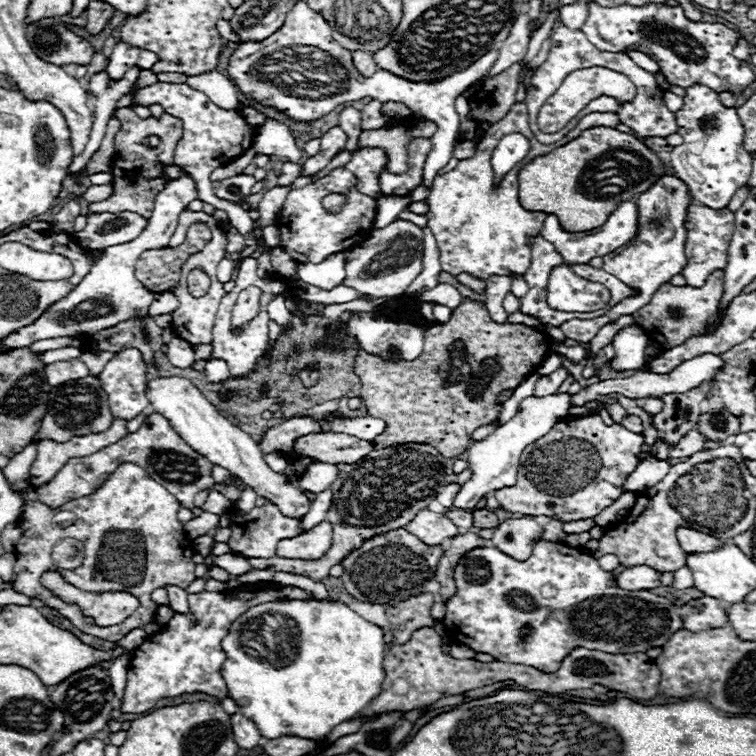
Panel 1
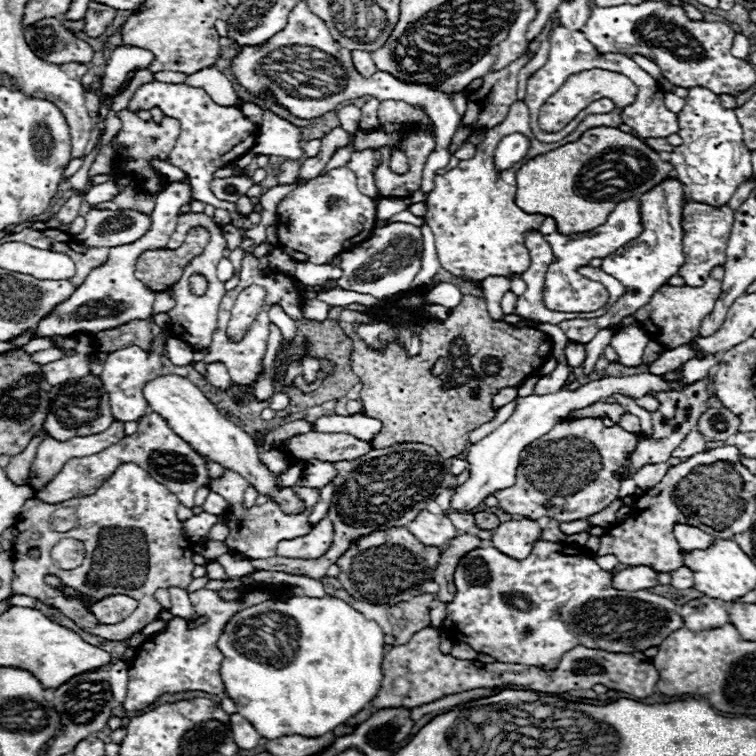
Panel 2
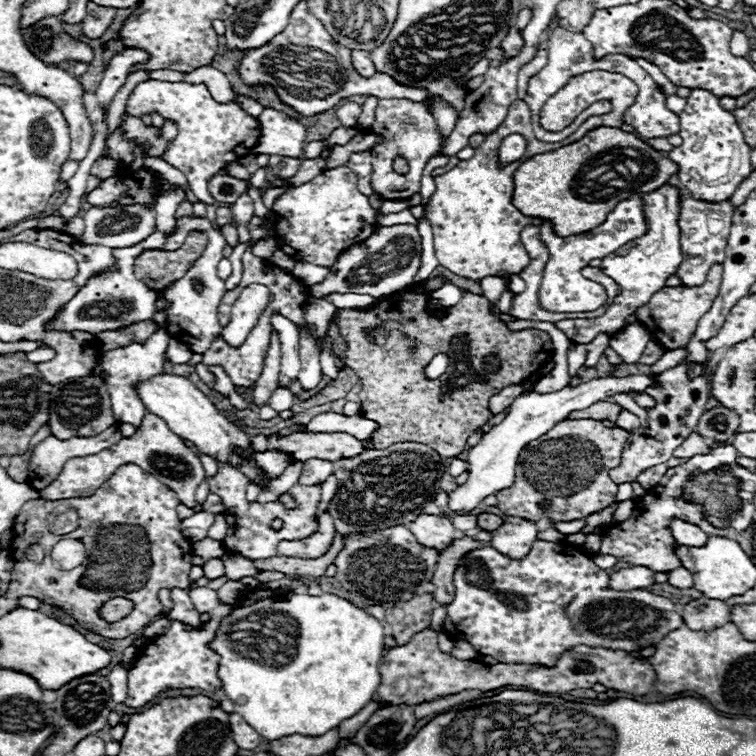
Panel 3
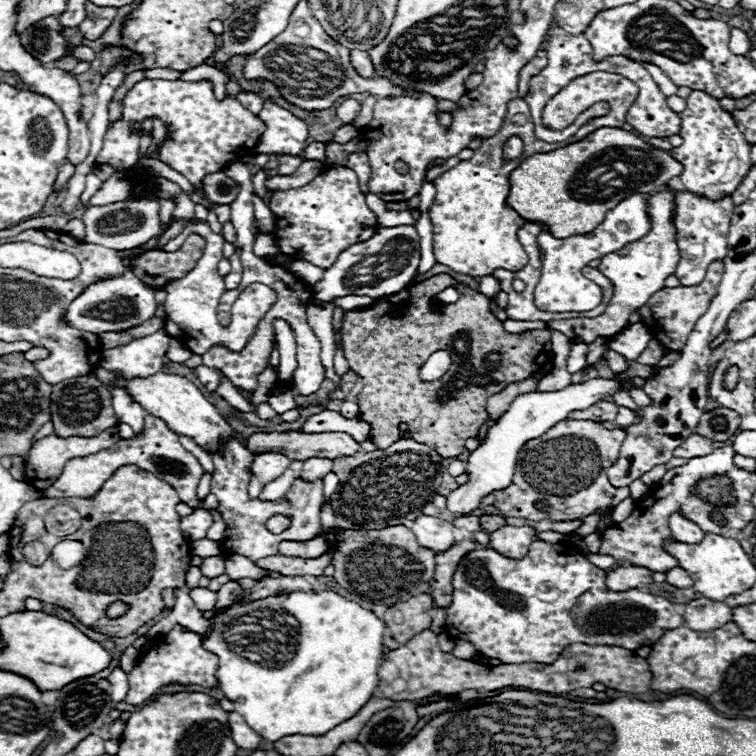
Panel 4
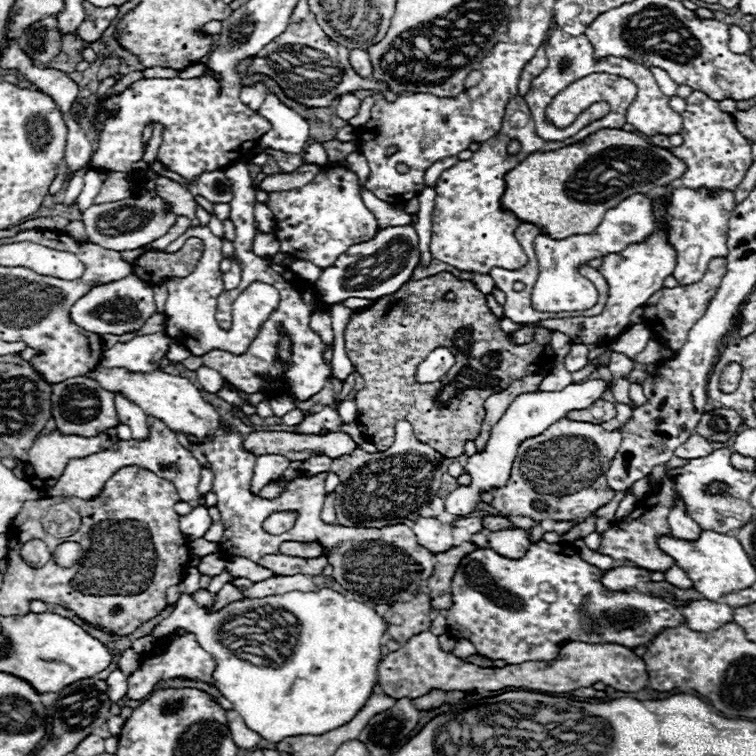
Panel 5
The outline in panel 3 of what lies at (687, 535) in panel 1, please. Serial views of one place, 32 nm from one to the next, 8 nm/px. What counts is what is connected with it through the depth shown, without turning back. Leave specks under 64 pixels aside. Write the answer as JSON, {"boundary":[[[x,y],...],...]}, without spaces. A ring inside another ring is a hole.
{"boundary":[[[674,518],[670,528],[672,528],[672,536],[676,538],[678,544],[704,544],[704,540],[708,540],[708,534],[702,532],[696,524],[684,522],[680,518]]]}

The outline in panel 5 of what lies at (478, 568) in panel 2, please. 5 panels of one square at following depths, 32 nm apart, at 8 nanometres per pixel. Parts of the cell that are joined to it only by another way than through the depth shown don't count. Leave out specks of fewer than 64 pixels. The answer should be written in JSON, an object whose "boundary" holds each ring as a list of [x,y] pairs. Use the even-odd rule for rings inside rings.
{"boundary":[[[536,542],[528,548],[528,552],[518,558],[518,560],[510,560],[510,558],[504,558],[496,552],[492,552],[490,548],[480,548],[480,550],[474,550],[470,552],[468,556],[464,556],[460,560],[460,566],[454,574],[454,580],[452,580],[452,608],[446,612],[446,622],[448,622],[448,634],[452,638],[466,638],[466,640],[472,640],[472,644],[476,644],[476,650],[480,656],[486,656],[490,660],[504,660],[506,664],[522,664],[522,662],[530,662],[530,660],[552,660],[552,656],[556,656],[556,652],[560,650],[560,642],[562,640],[584,640],[588,644],[602,644],[604,640],[608,640],[610,644],[624,644],[626,648],[634,648],[634,646],[644,646],[648,644],[652,638],[656,638],[660,634],[662,628],[668,628],[668,626],[680,626],[684,624],[684,616],[670,604],[666,602],[664,598],[656,598],[656,596],[650,596],[650,594],[642,594],[642,592],[612,592],[608,588],[604,588],[600,584],[600,568],[584,562],[576,548],[572,548],[570,544],[548,544],[548,542]]]}

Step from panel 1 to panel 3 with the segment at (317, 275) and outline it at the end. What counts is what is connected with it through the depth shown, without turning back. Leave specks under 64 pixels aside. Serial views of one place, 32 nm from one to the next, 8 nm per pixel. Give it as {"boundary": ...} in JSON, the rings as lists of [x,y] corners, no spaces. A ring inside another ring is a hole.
{"boundary":[[[300,260],[294,264],[292,274],[298,276],[300,280],[304,280],[304,284],[316,284],[316,282],[324,280],[324,276],[328,274],[328,268],[320,268],[320,266],[314,266],[314,264]]]}

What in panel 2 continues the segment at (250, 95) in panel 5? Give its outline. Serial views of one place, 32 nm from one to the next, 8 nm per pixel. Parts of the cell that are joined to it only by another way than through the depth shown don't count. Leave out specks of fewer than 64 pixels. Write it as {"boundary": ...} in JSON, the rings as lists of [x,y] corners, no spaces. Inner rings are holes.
{"boundary":[[[240,100],[240,108],[246,112],[246,116],[250,120],[256,120],[256,124],[262,120],[262,108],[258,104],[254,104],[254,102],[242,102]]]}

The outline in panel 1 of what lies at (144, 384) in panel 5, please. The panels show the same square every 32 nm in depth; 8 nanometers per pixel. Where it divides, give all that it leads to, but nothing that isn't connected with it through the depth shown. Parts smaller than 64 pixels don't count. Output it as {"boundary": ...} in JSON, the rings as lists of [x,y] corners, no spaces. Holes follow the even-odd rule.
{"boundary":[[[180,376],[154,378],[146,386],[146,398],[150,400],[154,412],[168,418],[180,438],[184,438],[192,448],[196,448],[196,452],[206,456],[210,462],[226,468],[228,472],[240,476],[250,488],[254,488],[258,496],[264,496],[268,502],[274,502],[280,512],[284,512],[286,516],[304,516],[308,512],[310,504],[306,496],[302,496],[298,486],[286,484],[284,474],[272,472],[262,458],[258,442],[254,442],[252,436],[248,436],[236,424],[224,418],[190,380]]]}

